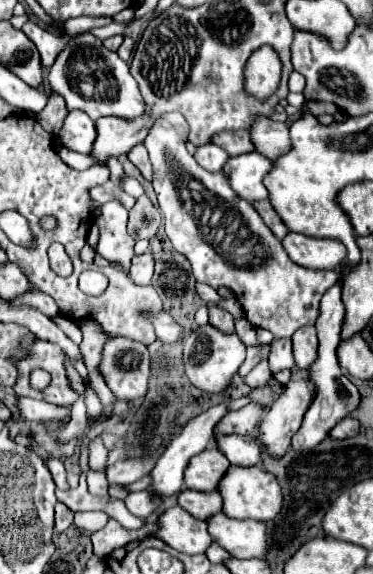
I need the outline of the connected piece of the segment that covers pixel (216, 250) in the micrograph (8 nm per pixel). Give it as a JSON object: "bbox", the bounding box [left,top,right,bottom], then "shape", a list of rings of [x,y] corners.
{"bbox":[143,113,337,337],"shape":[[[165,113],[153,121],[143,145],[149,151],[149,159],[153,165],[153,189],[157,193],[159,209],[163,213],[165,233],[173,247],[189,259],[195,281],[207,283],[213,289],[231,289],[241,303],[249,323],[271,331],[275,337],[291,337],[299,327],[315,325],[315,319],[319,315],[319,299],[323,297],[323,291],[337,283],[337,273],[325,269],[305,269],[293,263],[289,255],[285,255],[283,247],[279,247],[279,239],[275,239],[275,235],[259,219],[259,213],[251,207],[251,203],[241,199],[229,187],[227,177],[223,173],[205,171],[195,163],[193,155],[185,149],[187,133],[189,127],[183,115]]]}

